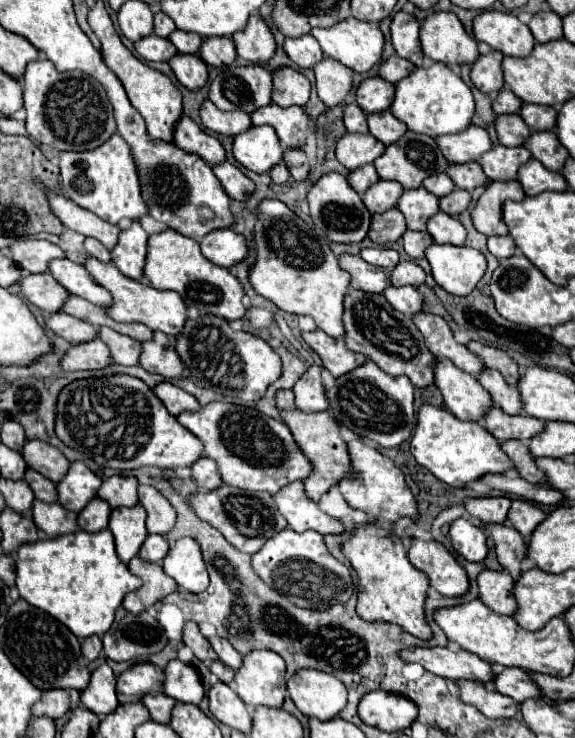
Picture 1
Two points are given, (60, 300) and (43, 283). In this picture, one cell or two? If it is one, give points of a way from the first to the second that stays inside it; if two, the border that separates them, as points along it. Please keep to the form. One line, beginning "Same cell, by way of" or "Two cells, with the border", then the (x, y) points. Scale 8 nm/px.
Same cell, by way of (49, 293)

